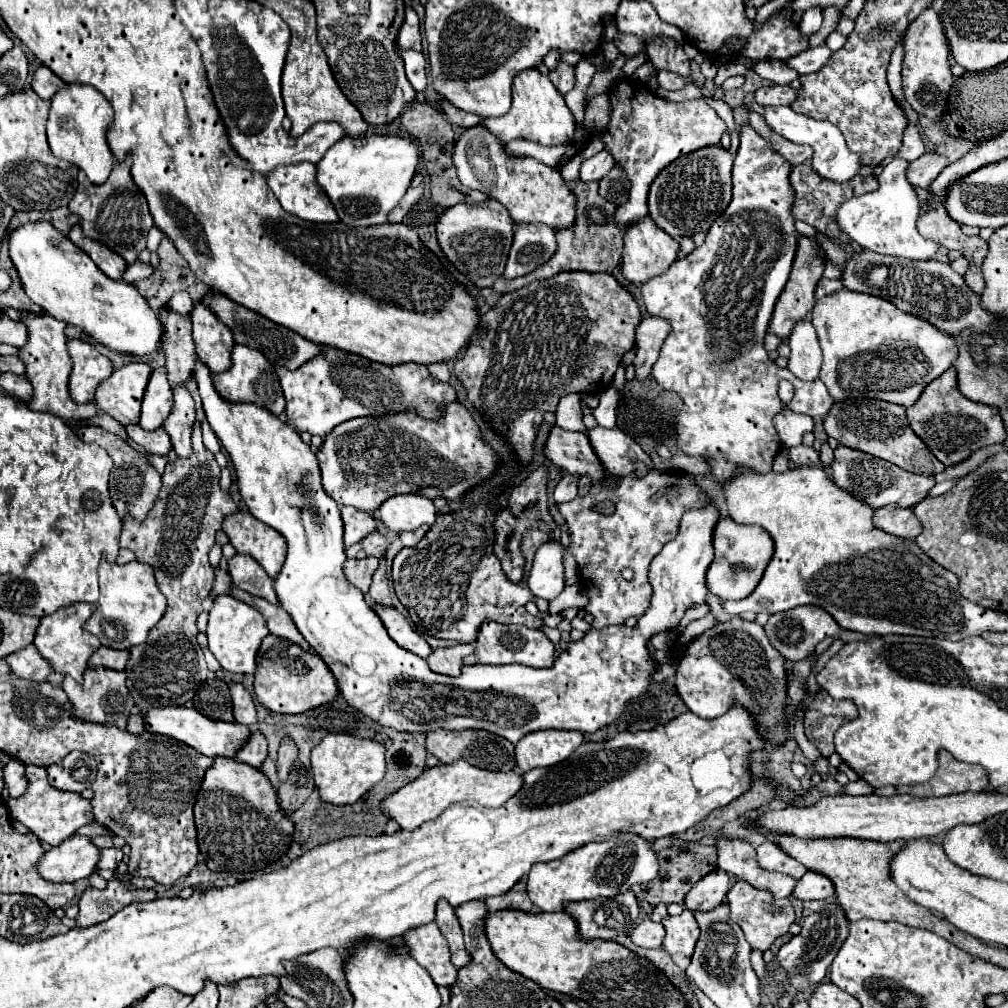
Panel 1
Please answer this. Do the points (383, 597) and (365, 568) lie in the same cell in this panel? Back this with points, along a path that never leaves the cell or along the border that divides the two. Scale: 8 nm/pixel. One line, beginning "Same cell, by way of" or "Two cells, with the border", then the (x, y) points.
Two cells, with the border (367, 596), (369, 588), (372, 584), (373, 574), (375, 574), (377, 568), (379, 567), (379, 559)

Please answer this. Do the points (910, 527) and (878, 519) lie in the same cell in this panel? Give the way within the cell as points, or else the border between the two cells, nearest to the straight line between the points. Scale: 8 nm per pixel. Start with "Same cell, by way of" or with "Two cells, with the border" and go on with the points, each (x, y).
Same cell, by way of (895, 529)

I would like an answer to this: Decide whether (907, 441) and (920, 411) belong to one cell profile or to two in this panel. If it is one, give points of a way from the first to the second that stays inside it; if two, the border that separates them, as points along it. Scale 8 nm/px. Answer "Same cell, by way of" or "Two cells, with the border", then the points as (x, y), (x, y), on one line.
Two cells, with the border (906, 409), (907, 420), (913, 432), (921, 438), (925, 446), (935, 455), (935, 458), (946, 467)

